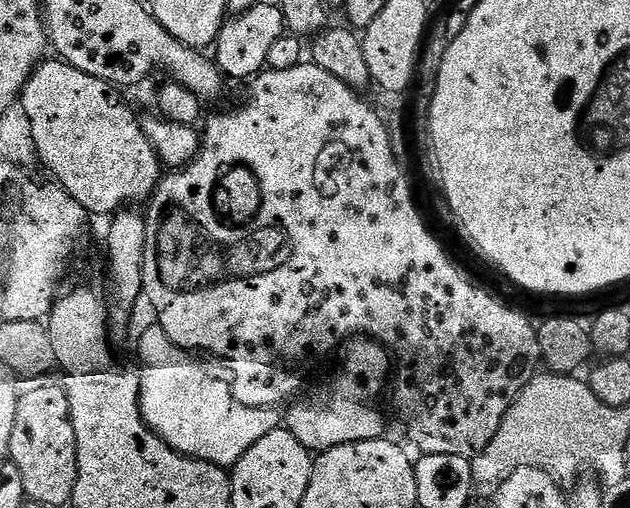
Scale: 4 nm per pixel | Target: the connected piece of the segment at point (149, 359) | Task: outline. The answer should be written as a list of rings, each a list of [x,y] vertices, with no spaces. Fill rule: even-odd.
[[[154,323],[151,329],[142,333],[142,361],[141,375],[142,386],[138,398],[142,403],[142,417],[147,425],[158,436],[164,438],[174,450],[185,457],[196,457],[200,461],[207,461],[213,465],[233,467],[237,461],[264,435],[283,424],[283,414],[274,407],[248,406],[238,401],[231,378],[226,377],[210,361],[205,361],[205,356],[195,355],[185,348],[179,347],[167,337],[162,326]]]

